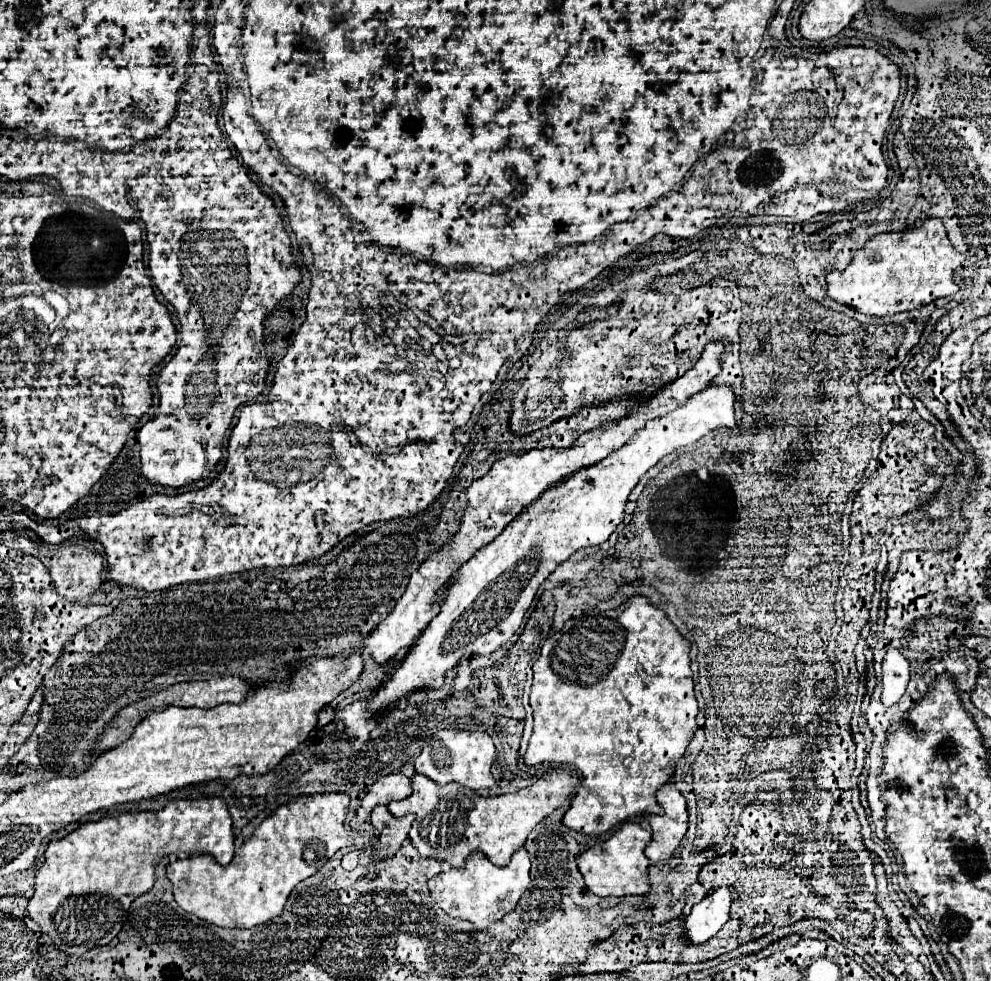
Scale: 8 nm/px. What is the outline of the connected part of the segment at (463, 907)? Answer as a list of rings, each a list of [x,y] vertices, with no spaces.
[[[519,848],[511,862],[507,866],[495,866],[491,864],[483,852],[475,850],[469,854],[463,868],[451,868],[447,872],[441,872],[429,880],[429,892],[431,898],[449,914],[455,918],[465,918],[473,922],[479,930],[489,928],[489,924],[501,920],[505,914],[509,914],[529,884],[529,854],[525,848]]]

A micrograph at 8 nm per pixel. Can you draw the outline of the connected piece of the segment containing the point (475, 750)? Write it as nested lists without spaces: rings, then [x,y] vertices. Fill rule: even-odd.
[[[437,730],[431,740],[425,742],[421,754],[415,760],[415,770],[425,774],[437,784],[459,782],[471,790],[487,790],[495,786],[491,774],[491,764],[495,760],[495,746],[487,732],[469,732],[469,730]]]

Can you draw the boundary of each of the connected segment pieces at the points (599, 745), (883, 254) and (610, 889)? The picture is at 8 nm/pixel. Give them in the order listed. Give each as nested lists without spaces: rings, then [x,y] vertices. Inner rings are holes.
[[[631,596],[615,610],[601,612],[593,608],[581,616],[573,616],[559,632],[543,642],[541,656],[533,666],[529,704],[535,724],[525,752],[525,764],[569,762],[581,770],[583,784],[563,818],[567,828],[599,836],[629,816],[661,812],[655,790],[671,780],[675,764],[683,758],[687,744],[699,728],[695,722],[697,700],[693,694],[689,650],[691,642],[645,596]]]
[[[927,218],[921,228],[873,236],[853,254],[845,270],[827,274],[827,296],[863,314],[887,316],[907,312],[941,296],[955,294],[959,286],[953,282],[953,272],[961,262],[963,256],[951,246],[943,222],[939,218]]]
[[[625,822],[611,838],[601,844],[587,848],[583,854],[577,856],[579,872],[585,878],[587,888],[597,896],[629,896],[629,894],[647,894],[649,892],[649,878],[647,868],[649,860],[645,856],[645,846],[651,840],[651,832],[643,830],[635,822]]]

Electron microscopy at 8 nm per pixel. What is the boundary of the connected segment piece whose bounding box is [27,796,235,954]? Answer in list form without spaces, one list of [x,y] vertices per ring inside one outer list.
[[[217,796],[177,800],[169,802],[157,812],[127,812],[121,816],[101,818],[99,822],[87,822],[63,840],[49,842],[45,850],[45,862],[35,876],[35,894],[27,906],[29,916],[41,926],[41,930],[45,930],[45,934],[51,936],[53,944],[65,954],[85,954],[91,948],[109,944],[121,930],[123,916],[129,910],[131,902],[153,888],[153,872],[157,862],[173,850],[173,840],[181,838],[187,840],[191,856],[209,852],[217,858],[219,864],[229,864],[235,854],[235,834],[227,804]]]

